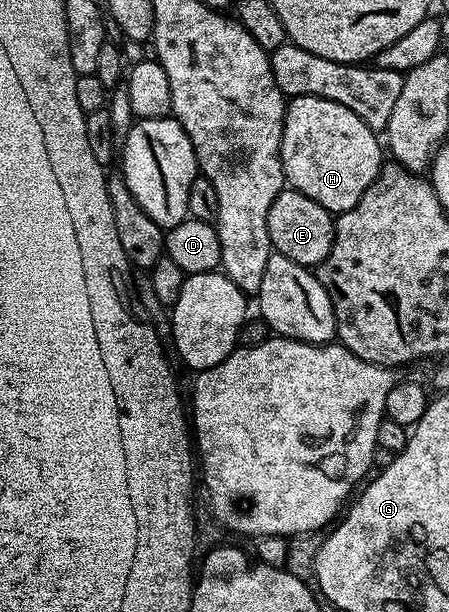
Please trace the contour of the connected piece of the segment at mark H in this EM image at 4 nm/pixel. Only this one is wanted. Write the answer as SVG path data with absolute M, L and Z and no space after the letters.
M313 95L292 97L283 114L279 158L290 188L307 195L332 215L349 211L377 179L385 164L385 149L371 129L349 107Z

